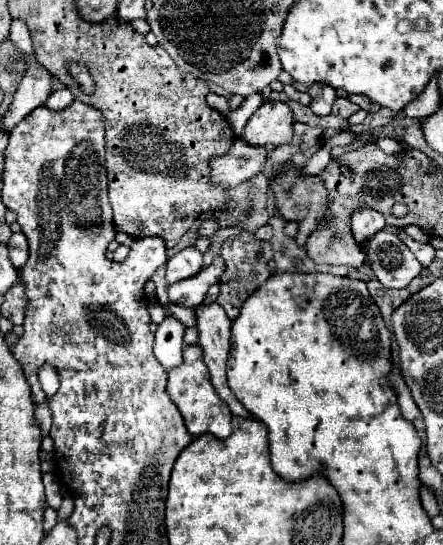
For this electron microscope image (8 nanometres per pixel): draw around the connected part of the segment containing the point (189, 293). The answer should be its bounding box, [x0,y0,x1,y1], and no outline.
[168,258,224,308]

